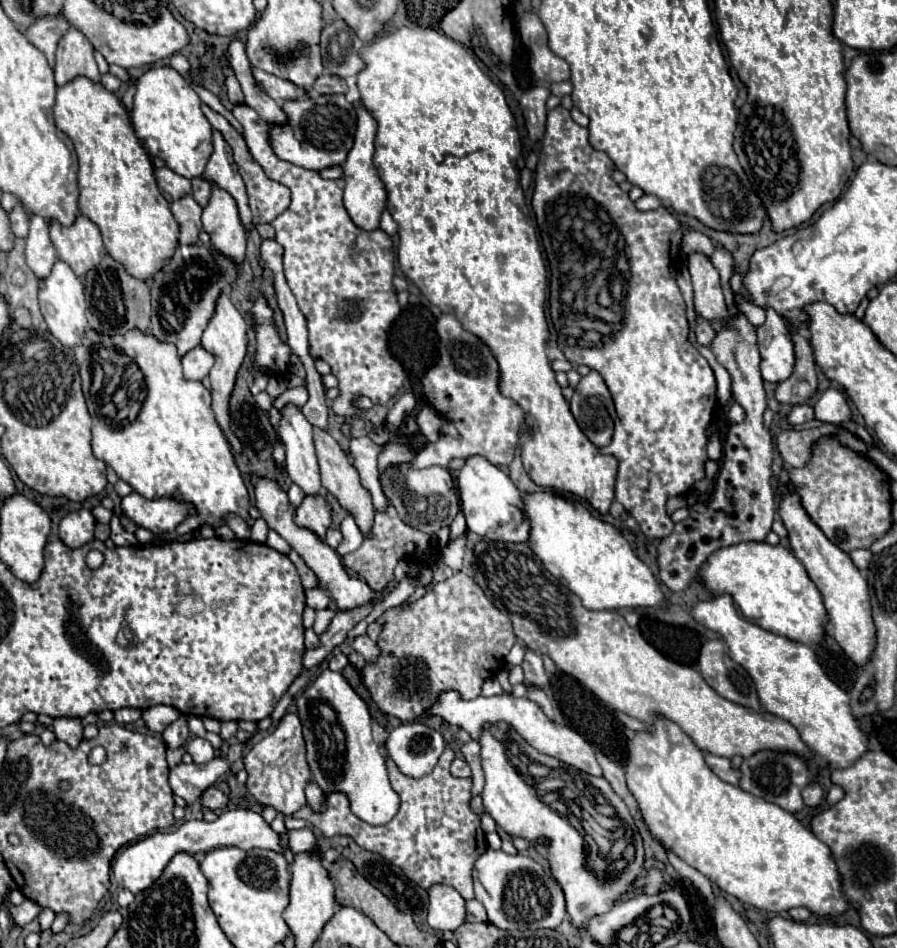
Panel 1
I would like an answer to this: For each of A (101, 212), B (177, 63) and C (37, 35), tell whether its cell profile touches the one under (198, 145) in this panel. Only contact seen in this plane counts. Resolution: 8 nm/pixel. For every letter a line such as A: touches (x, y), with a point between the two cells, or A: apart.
A: touches (138, 137)
B: touches (180, 74)
C: apart

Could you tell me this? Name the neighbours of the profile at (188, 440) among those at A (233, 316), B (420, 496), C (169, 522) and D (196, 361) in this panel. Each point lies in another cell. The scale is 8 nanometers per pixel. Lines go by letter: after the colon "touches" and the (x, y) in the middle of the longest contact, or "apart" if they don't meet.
A: touches (219, 424)
B: apart
C: touches (170, 498)
D: touches (183, 374)

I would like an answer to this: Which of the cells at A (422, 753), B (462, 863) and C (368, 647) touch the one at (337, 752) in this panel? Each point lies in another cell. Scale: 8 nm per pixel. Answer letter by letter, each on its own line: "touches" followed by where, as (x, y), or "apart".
A: touches (383, 752)
B: touches (358, 816)
C: apart

